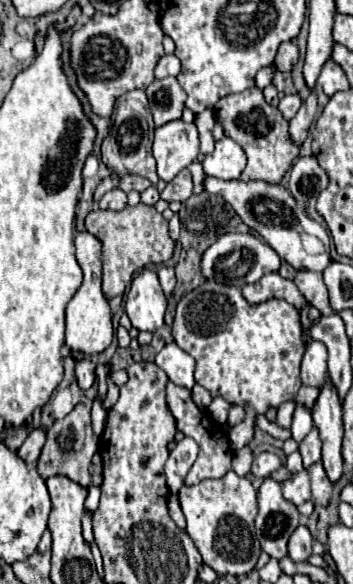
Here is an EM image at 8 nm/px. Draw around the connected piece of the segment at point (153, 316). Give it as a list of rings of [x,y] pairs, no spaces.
[[[148,268],[138,272],[132,280],[130,292],[124,302],[132,326],[146,332],[158,330],[164,324],[166,304],[168,300],[160,288],[158,274]]]

